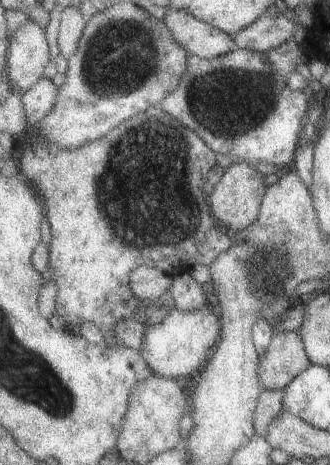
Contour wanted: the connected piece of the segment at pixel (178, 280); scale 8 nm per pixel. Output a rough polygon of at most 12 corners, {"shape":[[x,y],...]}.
{"shape":[[190,273],[177,275],[170,288],[181,311],[213,304]]}

